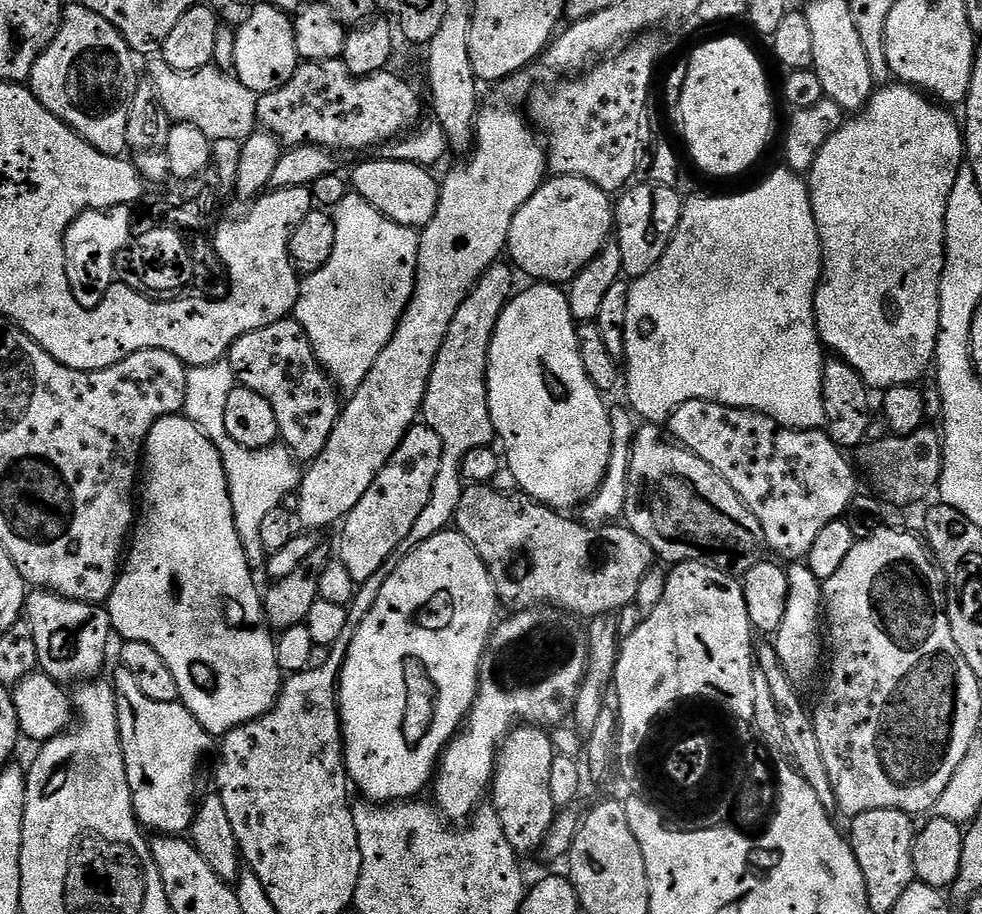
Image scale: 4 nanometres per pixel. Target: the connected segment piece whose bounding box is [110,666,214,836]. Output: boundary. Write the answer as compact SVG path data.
M123 666L110 676L110 683L116 695L116 717L120 731L120 749L124 755L126 778L132 795L134 814L145 829L153 828L153 833L166 836L180 836L187 833L192 826L194 808L192 795L196 792L196 771L200 768L200 759L204 751L214 743L213 737L183 706L170 706L166 702L154 702L146 698L134 674Z

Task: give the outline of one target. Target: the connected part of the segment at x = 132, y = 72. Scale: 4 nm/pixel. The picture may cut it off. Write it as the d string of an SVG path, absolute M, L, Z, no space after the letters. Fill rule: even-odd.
M79 2L65 7L60 14L60 28L55 38L48 43L48 48L34 62L30 87L33 94L50 110L50 114L57 116L66 126L70 126L90 146L94 146L107 156L123 157L129 151L126 138L126 118L130 110L130 102L138 90L142 76L136 73L137 57L132 47L122 38L122 34L102 14L94 14Z

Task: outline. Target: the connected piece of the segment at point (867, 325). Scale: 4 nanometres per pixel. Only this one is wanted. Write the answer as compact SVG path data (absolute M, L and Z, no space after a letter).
M892 82L887 87L877 87L868 105L862 111L845 119L844 125L831 136L818 150L818 158L814 158L814 166L807 173L806 183L814 222L820 239L820 284L816 287L814 298L814 314L816 329L820 342L829 353L835 354L849 364L864 379L869 389L887 390L902 388L917 383L916 379L924 371L931 369L936 354L936 339L942 330L940 327L940 283L944 273L944 231L946 230L946 206L950 198L950 190L954 190L954 182L966 160L964 151L964 134L959 119L951 116L947 107L941 106L935 99L929 98L919 88L911 84Z

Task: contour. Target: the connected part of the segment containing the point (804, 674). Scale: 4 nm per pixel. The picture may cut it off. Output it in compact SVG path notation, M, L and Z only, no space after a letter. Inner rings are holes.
M804 562L793 563L788 568L788 581L790 594L786 604L786 618L782 618L782 626L774 633L774 647L793 684L803 686L807 680L814 679L816 671L822 668L822 582Z

